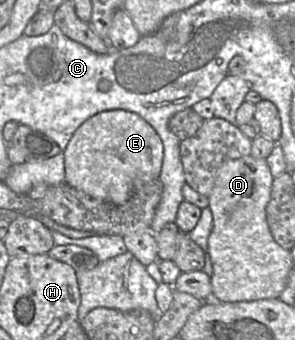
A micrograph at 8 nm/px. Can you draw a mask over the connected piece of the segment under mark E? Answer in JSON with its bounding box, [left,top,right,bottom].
[65,109,163,205]

